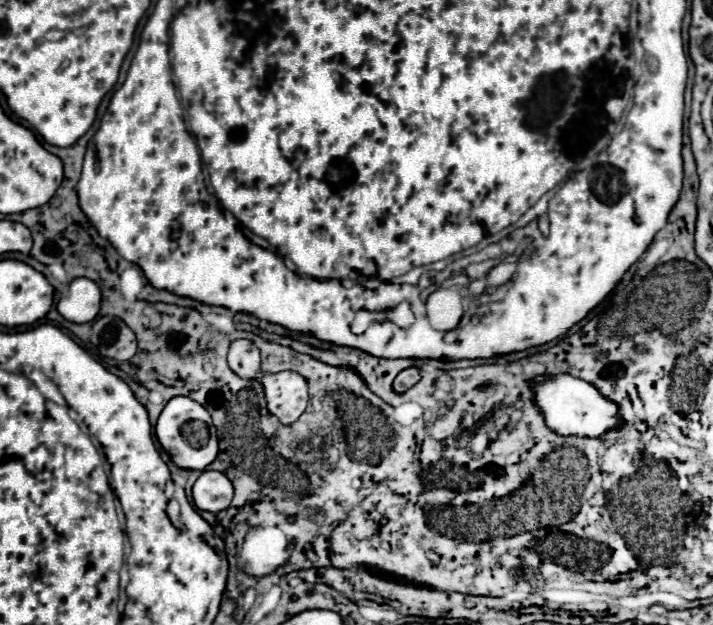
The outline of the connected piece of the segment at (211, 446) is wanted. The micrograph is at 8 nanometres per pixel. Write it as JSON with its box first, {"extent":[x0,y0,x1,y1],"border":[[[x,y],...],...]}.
{"extent":[156,397,218,471],"border":[[[172,397],[156,423],[156,437],[170,459],[182,469],[204,471],[218,455],[218,437],[216,427],[212,425],[210,413],[190,397]]]}

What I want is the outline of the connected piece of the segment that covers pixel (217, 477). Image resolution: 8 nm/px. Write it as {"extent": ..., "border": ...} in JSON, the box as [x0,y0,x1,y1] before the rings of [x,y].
{"extent":[192,471,234,513],"border":[[[204,471],[192,489],[194,505],[210,513],[226,509],[232,501],[232,495],[234,495],[232,481],[220,471]]]}

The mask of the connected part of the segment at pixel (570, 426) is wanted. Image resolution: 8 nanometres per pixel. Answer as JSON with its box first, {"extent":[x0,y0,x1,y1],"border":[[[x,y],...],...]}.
{"extent":[534,375,620,437],"border":[[[558,375],[554,379],[538,377],[534,381],[536,405],[540,407],[546,425],[560,435],[580,435],[580,437],[596,437],[606,429],[620,425],[616,403],[604,399],[590,383],[582,379],[574,379],[570,375]]]}

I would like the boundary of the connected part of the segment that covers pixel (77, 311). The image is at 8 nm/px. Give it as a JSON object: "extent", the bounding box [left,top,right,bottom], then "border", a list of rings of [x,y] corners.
{"extent":[58,279,100,323],"border":[[[74,279],[68,287],[68,293],[58,301],[58,313],[72,323],[88,323],[100,311],[100,287],[86,279]]]}

